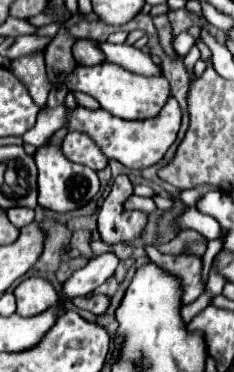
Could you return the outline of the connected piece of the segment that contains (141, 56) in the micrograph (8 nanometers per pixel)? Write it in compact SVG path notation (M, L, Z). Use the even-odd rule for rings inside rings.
M101 42L101 50L105 54L105 60L115 62L135 74L143 74L143 76L157 76L161 74L159 66L151 62L149 54L145 54L143 50L137 50L129 44L109 44L109 42Z

